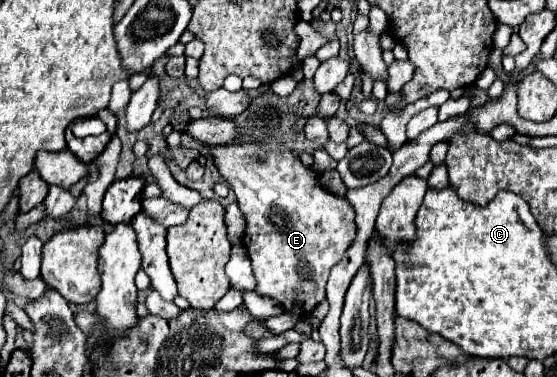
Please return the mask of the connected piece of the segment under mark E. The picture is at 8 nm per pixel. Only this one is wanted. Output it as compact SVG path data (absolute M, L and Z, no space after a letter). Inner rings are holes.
M255 141L233 147L213 147L211 155L221 177L235 191L239 209L245 215L247 227L243 245L257 279L257 293L281 301L281 305L289 313L307 315L319 301L325 299L325 283L329 271L333 265L339 263L339 259L355 239L355 211L351 203L317 185L317 175L303 167L299 157L293 155L293 151L287 147L267 149L263 141Z

